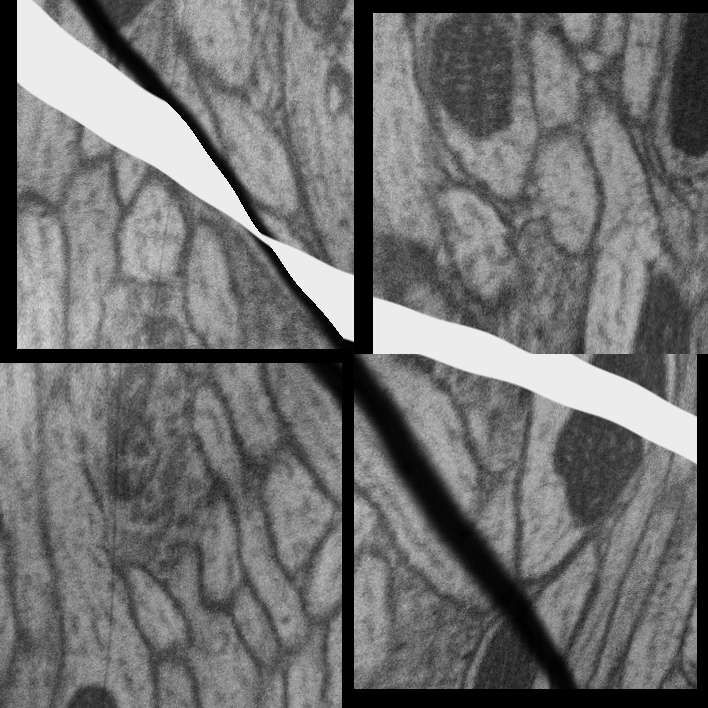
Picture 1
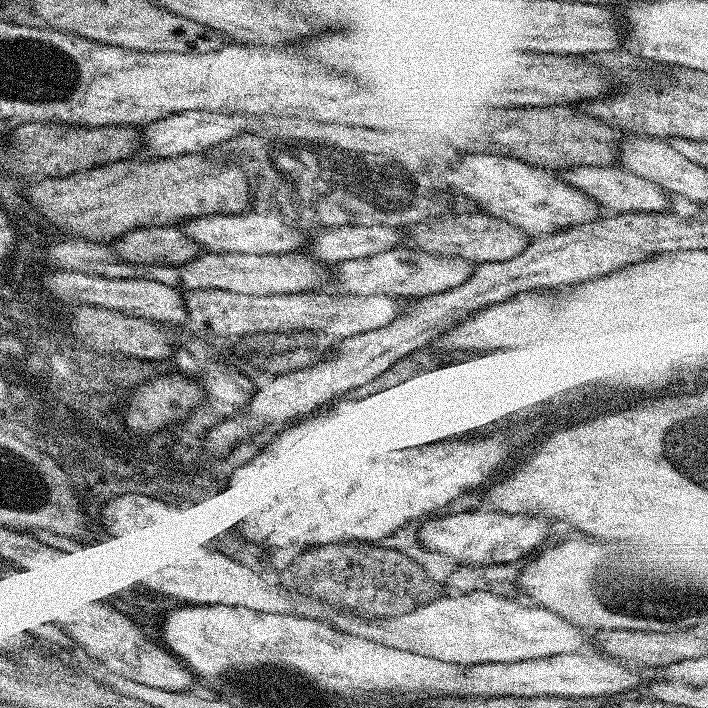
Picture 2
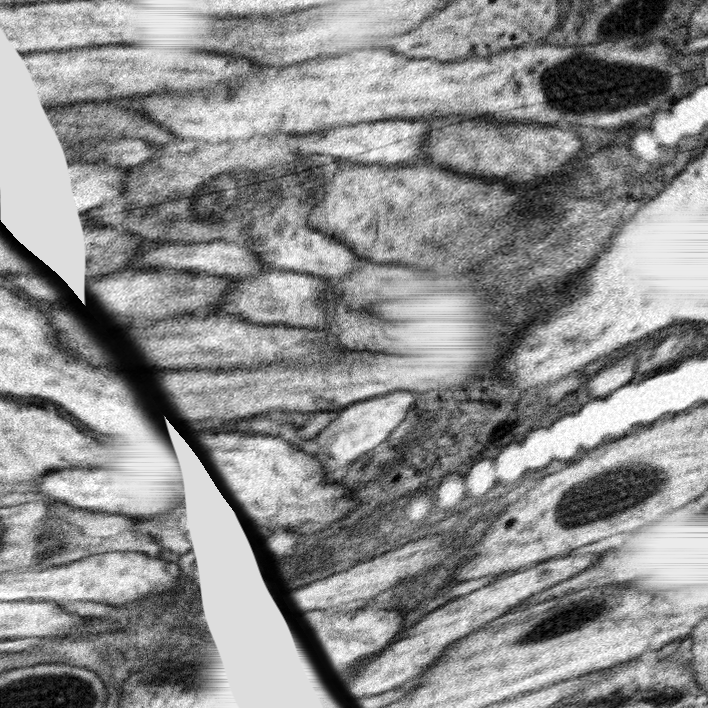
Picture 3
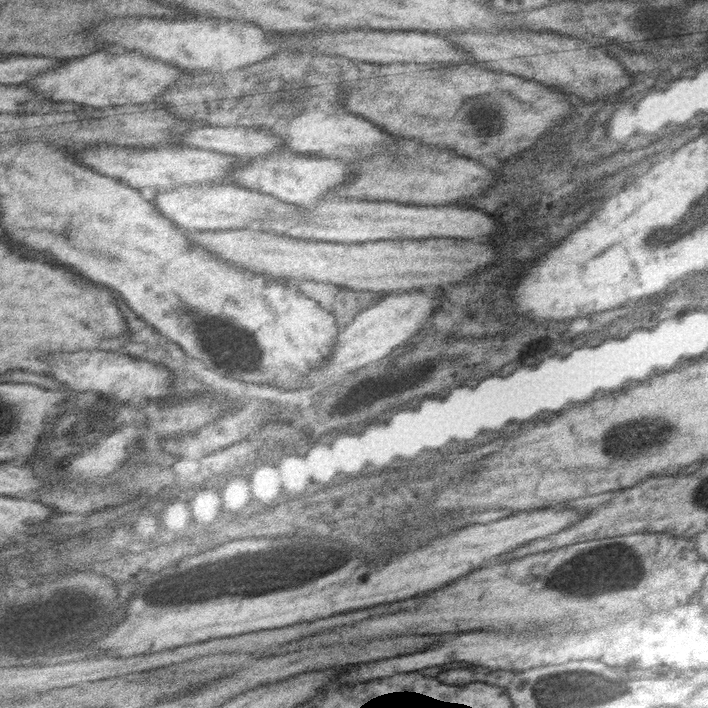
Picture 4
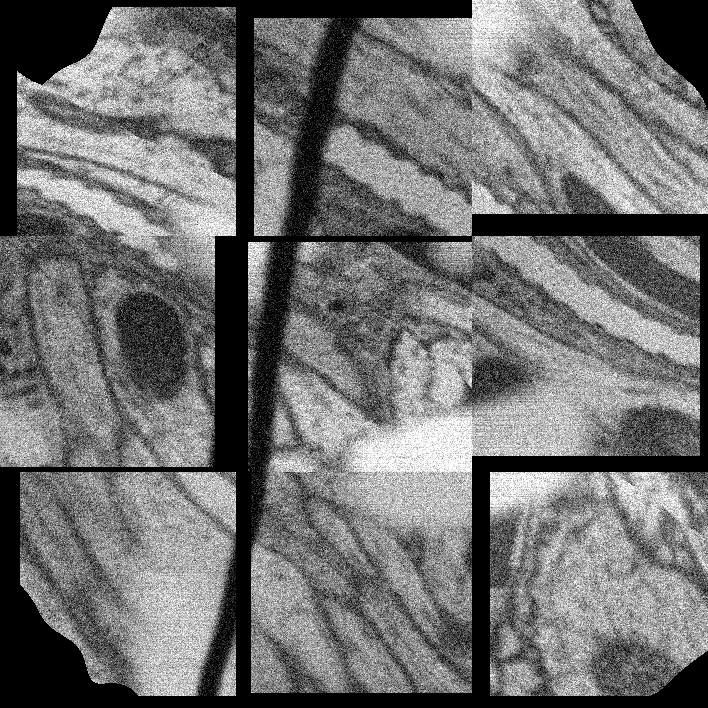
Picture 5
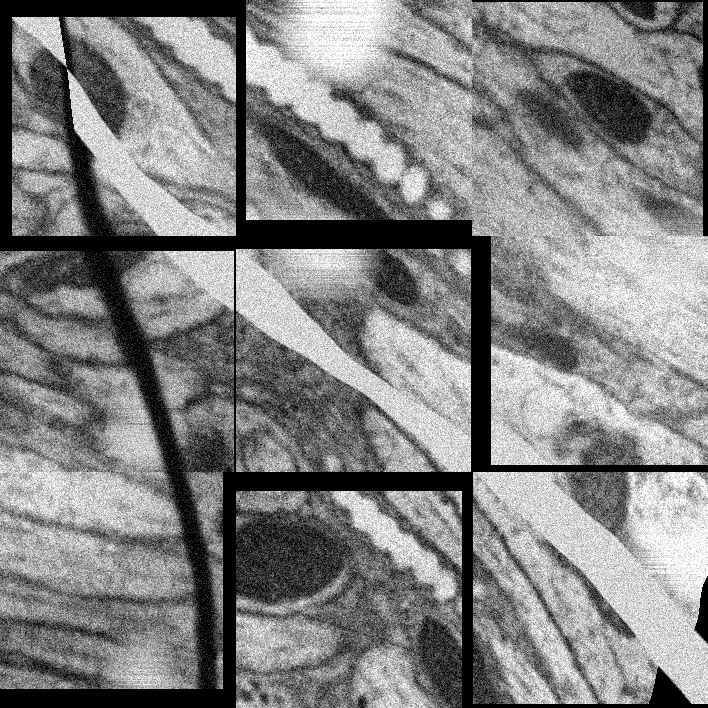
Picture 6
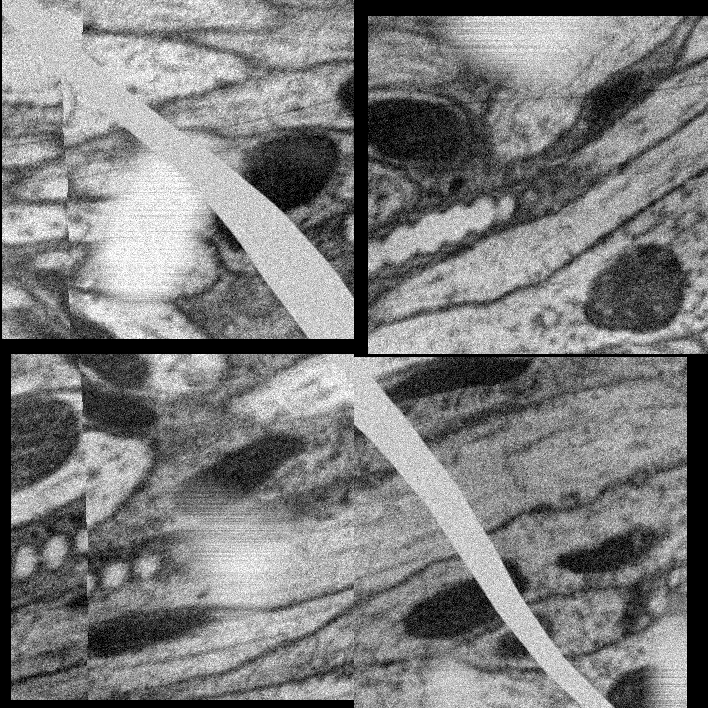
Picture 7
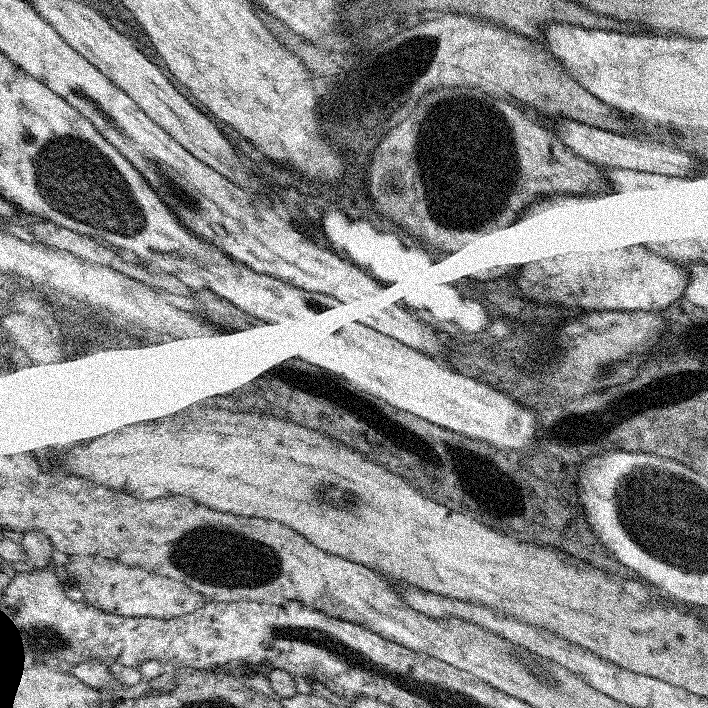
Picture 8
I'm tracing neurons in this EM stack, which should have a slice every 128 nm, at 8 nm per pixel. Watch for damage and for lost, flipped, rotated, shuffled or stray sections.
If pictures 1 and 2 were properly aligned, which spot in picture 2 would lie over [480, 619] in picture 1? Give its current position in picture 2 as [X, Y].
[47, 448]

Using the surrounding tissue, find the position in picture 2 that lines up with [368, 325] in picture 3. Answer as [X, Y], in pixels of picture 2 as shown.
[222, 288]

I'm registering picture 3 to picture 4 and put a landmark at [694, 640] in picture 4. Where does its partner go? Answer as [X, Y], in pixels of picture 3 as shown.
[693, 666]

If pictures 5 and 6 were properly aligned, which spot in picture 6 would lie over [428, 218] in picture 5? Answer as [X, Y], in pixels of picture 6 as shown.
[411, 211]

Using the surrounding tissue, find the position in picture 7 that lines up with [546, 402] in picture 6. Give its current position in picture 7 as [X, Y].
[557, 331]

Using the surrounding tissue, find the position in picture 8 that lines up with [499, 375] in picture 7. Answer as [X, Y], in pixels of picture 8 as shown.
[207, 326]

